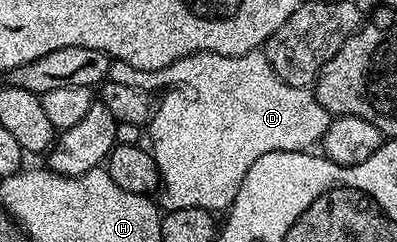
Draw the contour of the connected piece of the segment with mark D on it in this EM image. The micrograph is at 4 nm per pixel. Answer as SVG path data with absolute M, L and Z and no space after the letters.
M264 50L247 52L241 56L217 55L213 52L195 52L182 57L169 67L157 71L134 69L129 63L112 60L109 79L113 83L132 85L146 93L167 87L187 87L197 94L194 97L164 97L160 107L152 112L147 124L151 139L149 151L157 163L161 193L163 189L164 210L209 209L212 211L230 210L237 199L237 191L249 175L249 167L261 155L275 150L306 152L318 146L325 131L331 126L332 114L321 107L310 88L297 88L285 83L272 69Z

